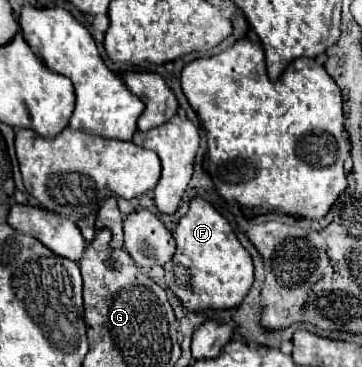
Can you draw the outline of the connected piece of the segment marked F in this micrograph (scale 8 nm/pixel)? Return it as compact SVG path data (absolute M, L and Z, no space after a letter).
M202 197L190 201L188 213L174 229L176 253L164 265L166 285L188 311L234 309L242 303L254 281L250 253L240 245L228 221Z

